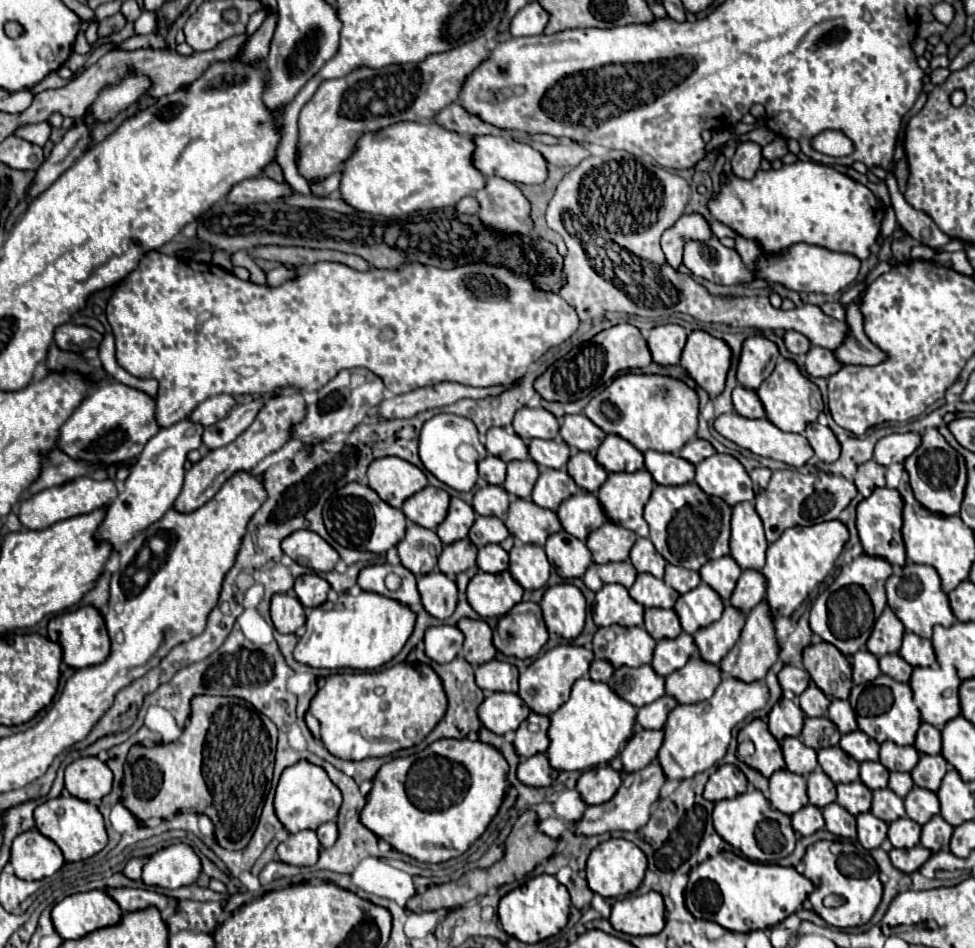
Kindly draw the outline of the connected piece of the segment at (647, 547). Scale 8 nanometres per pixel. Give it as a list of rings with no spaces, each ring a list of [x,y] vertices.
[[[646,537],[636,539],[636,543],[630,551],[630,561],[632,561],[632,565],[636,567],[638,573],[652,573],[658,579],[664,577],[666,559],[656,551],[654,543]]]

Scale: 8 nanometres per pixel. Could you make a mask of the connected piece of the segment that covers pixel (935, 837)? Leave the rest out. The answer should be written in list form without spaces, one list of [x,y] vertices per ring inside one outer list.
[[[934,815],[934,819],[930,819],[930,823],[922,827],[920,843],[932,853],[936,853],[948,847],[952,833],[954,833],[954,827],[950,827],[950,823],[946,823],[940,815]]]

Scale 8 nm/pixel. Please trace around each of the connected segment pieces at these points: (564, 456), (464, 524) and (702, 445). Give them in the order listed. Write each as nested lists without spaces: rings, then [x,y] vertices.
[[[532,439],[530,445],[530,457],[544,467],[550,469],[562,469],[568,463],[570,447],[560,439]]]
[[[454,497],[450,501],[448,515],[436,527],[436,533],[438,533],[438,537],[442,539],[444,545],[450,545],[450,543],[454,543],[458,539],[466,539],[468,537],[468,531],[470,531],[474,519],[476,519],[474,509],[468,503],[464,503],[462,499]]]
[[[694,437],[692,441],[688,441],[680,451],[680,457],[684,457],[686,461],[690,461],[694,465],[710,455],[714,455],[714,447],[710,445],[710,441],[700,439],[700,437]]]

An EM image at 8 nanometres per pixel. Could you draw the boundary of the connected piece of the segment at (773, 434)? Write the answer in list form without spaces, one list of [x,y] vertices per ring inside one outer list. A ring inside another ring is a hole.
[[[726,413],[726,415],[720,415],[714,423],[714,427],[730,441],[734,441],[736,445],[744,447],[744,449],[750,449],[752,453],[756,455],[762,455],[762,457],[772,457],[776,461],[784,461],[792,467],[804,467],[806,461],[810,457],[814,457],[814,449],[812,445],[808,443],[808,439],[804,435],[798,435],[798,433],[786,433],[782,429],[778,429],[770,419],[762,417],[762,419],[746,419],[738,413]]]

